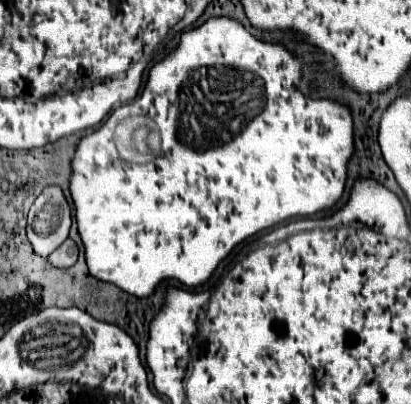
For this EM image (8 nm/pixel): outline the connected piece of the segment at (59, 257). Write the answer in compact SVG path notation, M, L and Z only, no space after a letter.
M67 238L55 252L49 254L49 262L59 268L73 266L77 262L77 258L79 258L79 248L71 238Z

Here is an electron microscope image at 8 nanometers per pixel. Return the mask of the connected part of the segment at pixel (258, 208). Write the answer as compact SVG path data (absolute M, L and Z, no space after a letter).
M209 18L203 26L183 32L179 46L151 68L143 94L135 98L135 102L121 106L121 110L115 110L99 130L83 136L77 146L71 162L71 196L75 202L77 226L85 244L85 258L91 276L111 282L139 298L153 294L155 286L167 278L175 278L177 282L193 288L207 282L217 264L247 236L295 216L303 218L331 208L345 190L347 162L353 156L353 120L345 104L305 96L299 90L301 68L303 64L293 58L285 46L257 40L233 18Z

